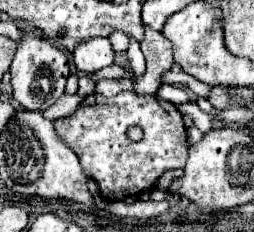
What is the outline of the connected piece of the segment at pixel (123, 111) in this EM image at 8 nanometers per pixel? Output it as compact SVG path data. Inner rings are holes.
M121 92L113 98L105 98L101 94L91 94L83 100L83 104L77 108L73 116L55 120L55 132L67 144L77 156L85 170L85 174L97 182L101 198L107 202L125 200L127 196L137 196L143 192L149 192L157 186L157 180L163 172L173 168L183 168L187 162L187 132L183 124L183 116L177 110L175 104L163 102L157 96L141 96L135 92ZM129 126L141 126L143 128L143 140L131 142L127 138Z

